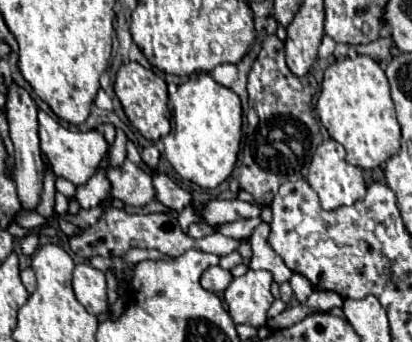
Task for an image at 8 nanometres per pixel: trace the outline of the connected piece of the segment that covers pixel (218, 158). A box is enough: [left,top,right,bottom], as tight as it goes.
[163,73,241,189]

